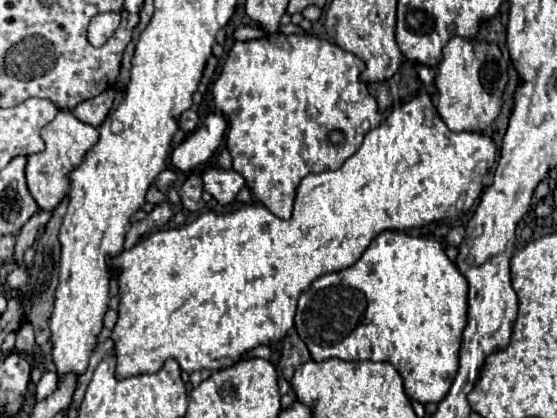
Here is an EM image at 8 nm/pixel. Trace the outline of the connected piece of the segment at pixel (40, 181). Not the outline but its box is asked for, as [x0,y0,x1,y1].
[26,109,98,211]

